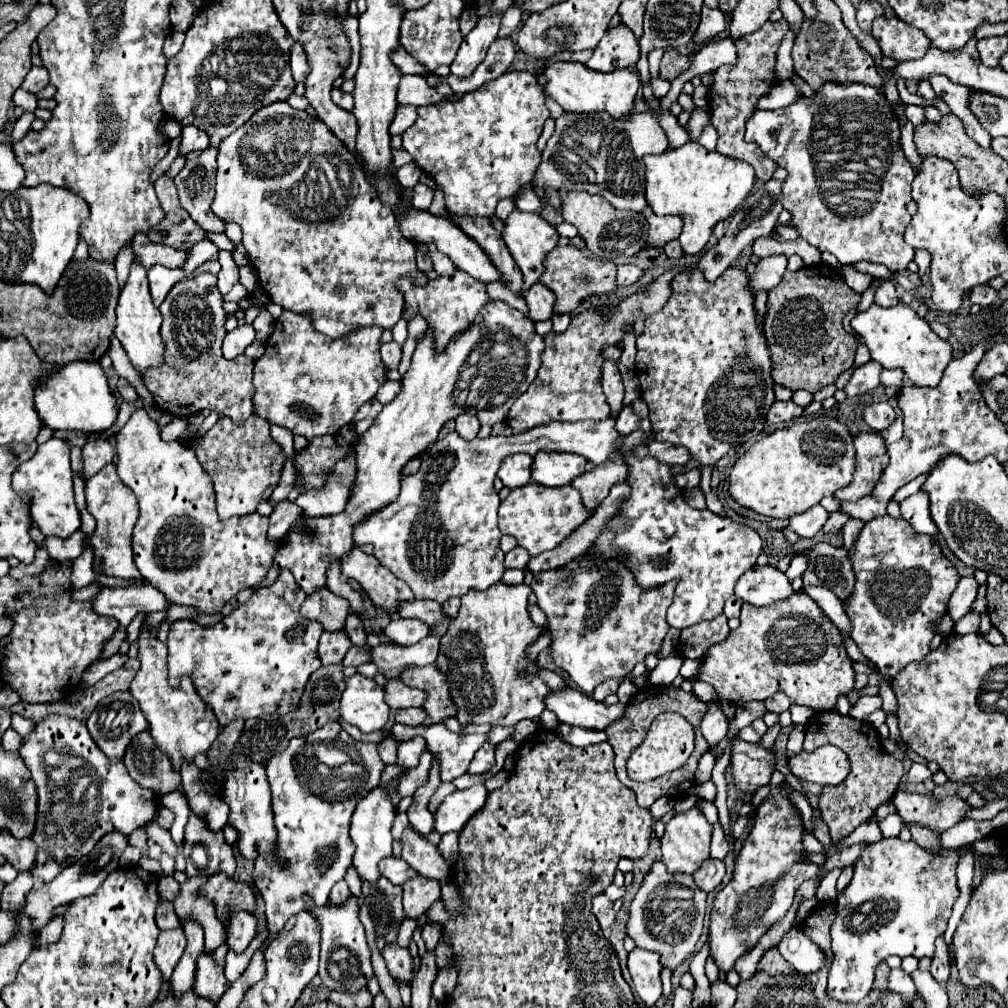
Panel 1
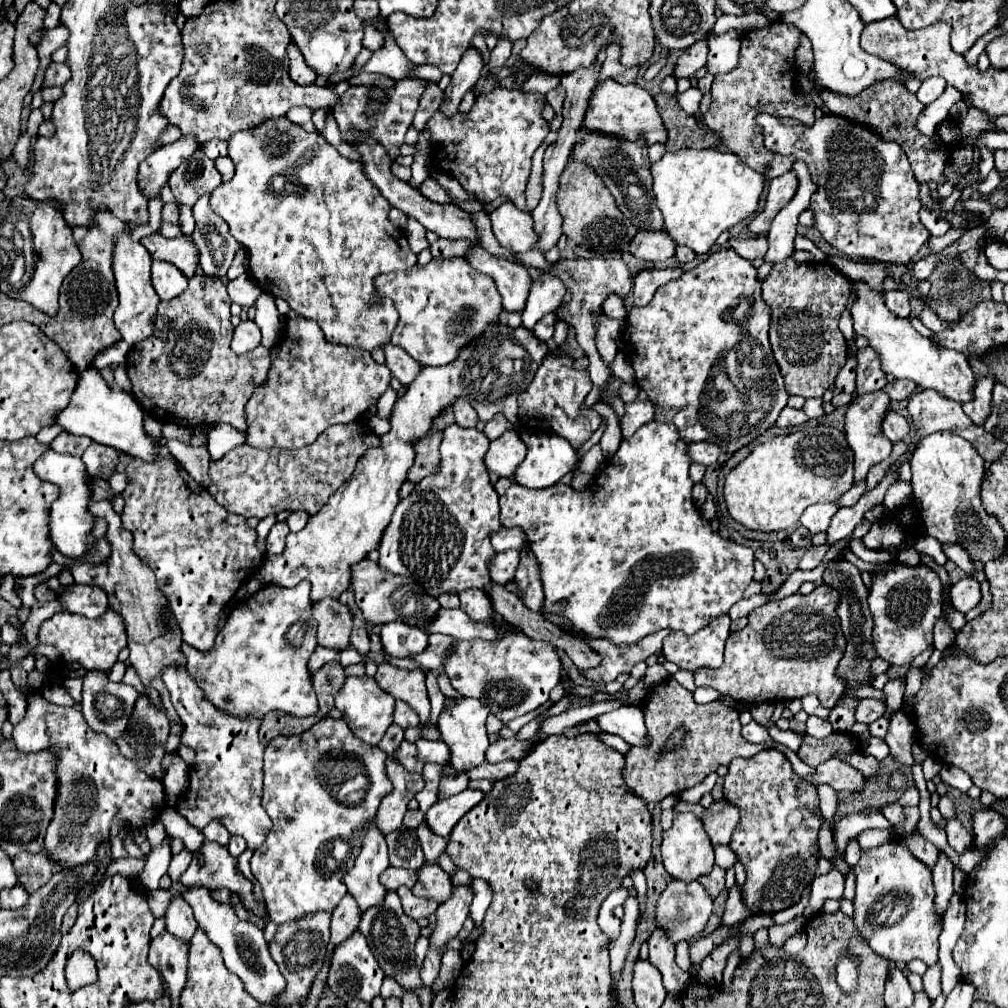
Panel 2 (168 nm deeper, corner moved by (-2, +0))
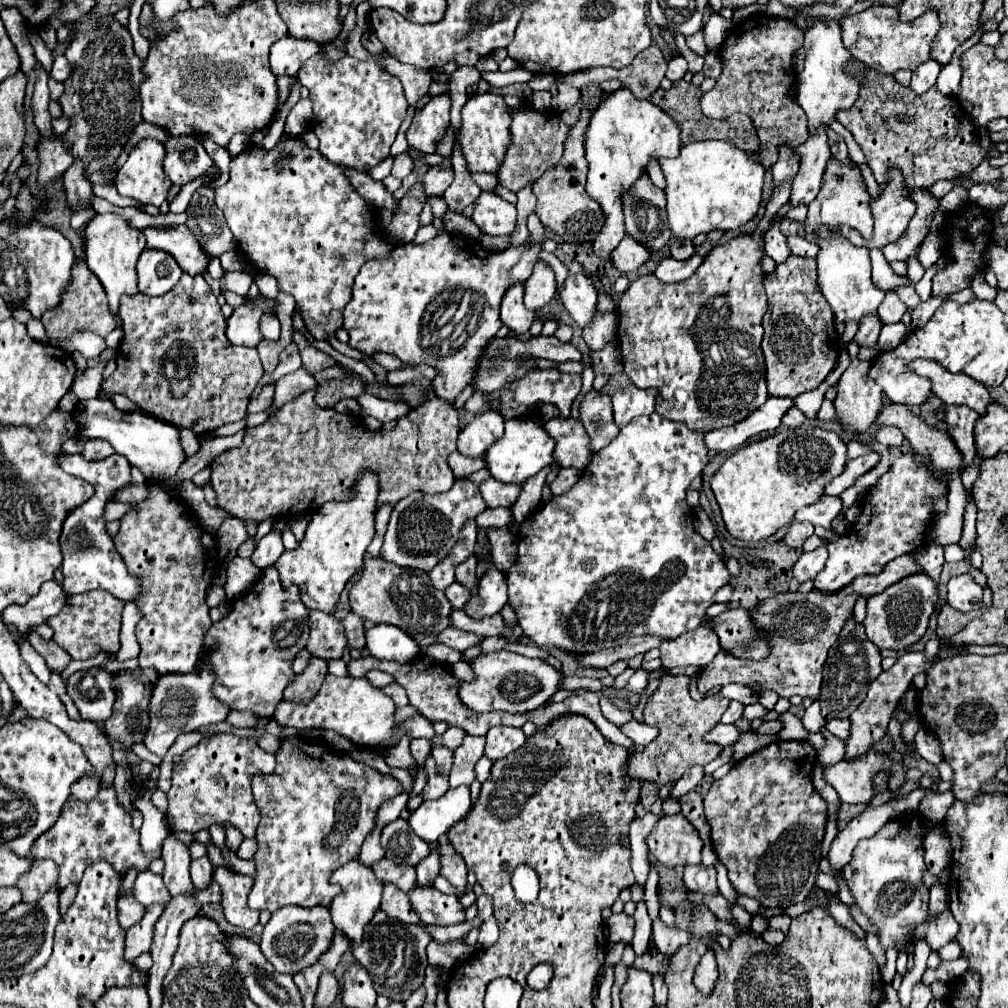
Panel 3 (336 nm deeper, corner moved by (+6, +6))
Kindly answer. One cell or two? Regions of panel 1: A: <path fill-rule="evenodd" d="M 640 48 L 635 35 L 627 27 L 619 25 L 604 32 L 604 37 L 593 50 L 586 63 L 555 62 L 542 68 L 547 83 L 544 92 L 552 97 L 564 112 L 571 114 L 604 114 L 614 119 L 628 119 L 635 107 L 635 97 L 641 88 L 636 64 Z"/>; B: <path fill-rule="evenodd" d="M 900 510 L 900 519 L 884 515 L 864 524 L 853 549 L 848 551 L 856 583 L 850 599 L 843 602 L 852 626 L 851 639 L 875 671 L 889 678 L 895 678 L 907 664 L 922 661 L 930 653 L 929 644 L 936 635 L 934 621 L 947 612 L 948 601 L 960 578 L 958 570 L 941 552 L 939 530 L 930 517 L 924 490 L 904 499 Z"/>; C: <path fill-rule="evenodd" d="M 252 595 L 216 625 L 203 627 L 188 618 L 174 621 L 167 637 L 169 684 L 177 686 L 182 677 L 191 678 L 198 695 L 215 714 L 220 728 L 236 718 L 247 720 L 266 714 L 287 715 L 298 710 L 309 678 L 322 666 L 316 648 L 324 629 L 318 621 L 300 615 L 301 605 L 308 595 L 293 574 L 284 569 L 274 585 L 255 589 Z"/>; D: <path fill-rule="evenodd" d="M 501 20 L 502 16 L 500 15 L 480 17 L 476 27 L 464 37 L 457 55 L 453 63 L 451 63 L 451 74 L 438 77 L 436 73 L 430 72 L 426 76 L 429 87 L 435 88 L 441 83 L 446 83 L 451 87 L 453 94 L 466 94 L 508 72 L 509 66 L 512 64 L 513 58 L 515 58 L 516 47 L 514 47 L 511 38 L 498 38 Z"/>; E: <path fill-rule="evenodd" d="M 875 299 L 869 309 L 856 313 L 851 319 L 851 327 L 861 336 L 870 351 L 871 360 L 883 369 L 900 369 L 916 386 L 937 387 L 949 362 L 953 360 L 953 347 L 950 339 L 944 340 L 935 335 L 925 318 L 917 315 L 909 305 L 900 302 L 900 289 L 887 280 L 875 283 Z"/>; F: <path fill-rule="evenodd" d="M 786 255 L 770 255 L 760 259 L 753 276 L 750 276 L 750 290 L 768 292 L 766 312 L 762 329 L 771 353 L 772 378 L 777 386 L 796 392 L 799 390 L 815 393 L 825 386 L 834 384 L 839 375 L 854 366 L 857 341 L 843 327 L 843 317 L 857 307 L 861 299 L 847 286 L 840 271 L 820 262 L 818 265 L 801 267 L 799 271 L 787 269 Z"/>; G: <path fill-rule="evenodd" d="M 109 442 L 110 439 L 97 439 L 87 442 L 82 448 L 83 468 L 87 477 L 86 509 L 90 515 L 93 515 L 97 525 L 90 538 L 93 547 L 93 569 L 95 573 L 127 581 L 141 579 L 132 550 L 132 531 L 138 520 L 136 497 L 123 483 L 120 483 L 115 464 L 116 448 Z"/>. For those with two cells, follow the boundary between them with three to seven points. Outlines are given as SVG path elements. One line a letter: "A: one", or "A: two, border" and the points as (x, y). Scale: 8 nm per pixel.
A: two, border (583, 64), (592, 70), (603, 72), (630, 65), (635, 66)
B: two, border (901, 518), (916, 532), (925, 534), (933, 542), (937, 543)
C: one
D: two, border (498, 38), (488, 47), (484, 58), (468, 76), (460, 77), (451, 74)
E: two, border (900, 302), (887, 307), (874, 303)
F: two, border (786, 268), (780, 280), (767, 291)
G: two, border (114, 463), (107, 464), (87, 478)

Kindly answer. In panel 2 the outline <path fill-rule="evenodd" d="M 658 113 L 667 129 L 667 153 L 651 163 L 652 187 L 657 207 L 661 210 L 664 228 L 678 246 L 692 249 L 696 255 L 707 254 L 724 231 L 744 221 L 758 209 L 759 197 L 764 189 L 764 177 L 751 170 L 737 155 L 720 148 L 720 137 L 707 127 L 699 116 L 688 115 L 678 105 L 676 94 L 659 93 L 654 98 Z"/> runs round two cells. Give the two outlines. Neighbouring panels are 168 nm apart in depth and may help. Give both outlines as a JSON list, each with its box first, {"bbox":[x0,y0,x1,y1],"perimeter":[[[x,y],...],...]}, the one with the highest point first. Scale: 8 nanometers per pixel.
[{"bbox":[654,93,720,152],"perimeter":[[[659,93],[654,98],[658,113],[667,129],[667,152],[686,148],[707,149],[720,146],[720,137],[699,116],[688,115],[678,105],[676,94]]]},{"bbox":[651,147,764,255],"perimeter":[[[720,147],[707,149],[686,148],[667,152],[651,163],[652,187],[657,207],[661,210],[664,228],[678,246],[692,249],[696,255],[707,254],[715,247],[715,241],[724,231],[744,221],[758,209],[759,197],[764,189],[764,177],[751,170],[737,155]]]}]

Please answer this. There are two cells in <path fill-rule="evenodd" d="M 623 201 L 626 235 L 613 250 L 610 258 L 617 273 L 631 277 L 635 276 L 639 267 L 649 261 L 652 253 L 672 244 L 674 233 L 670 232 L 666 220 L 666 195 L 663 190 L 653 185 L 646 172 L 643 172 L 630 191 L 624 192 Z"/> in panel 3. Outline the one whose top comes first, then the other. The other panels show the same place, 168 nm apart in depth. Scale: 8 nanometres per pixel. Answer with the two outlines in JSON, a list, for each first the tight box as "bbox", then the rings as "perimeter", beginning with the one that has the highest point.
[{"bbox":[624,172,674,254],"perimeter":[[[646,172],[630,191],[624,192],[624,222],[626,234],[645,246],[650,254],[661,251],[664,247],[670,246],[674,241],[674,233],[670,232],[668,220],[666,220],[666,195],[663,190],[653,185]]]},{"bbox":[610,234,650,277],"perimeter":[[[627,234],[610,255],[617,273],[628,277],[635,276],[639,267],[645,265],[650,257],[648,249]]]}]

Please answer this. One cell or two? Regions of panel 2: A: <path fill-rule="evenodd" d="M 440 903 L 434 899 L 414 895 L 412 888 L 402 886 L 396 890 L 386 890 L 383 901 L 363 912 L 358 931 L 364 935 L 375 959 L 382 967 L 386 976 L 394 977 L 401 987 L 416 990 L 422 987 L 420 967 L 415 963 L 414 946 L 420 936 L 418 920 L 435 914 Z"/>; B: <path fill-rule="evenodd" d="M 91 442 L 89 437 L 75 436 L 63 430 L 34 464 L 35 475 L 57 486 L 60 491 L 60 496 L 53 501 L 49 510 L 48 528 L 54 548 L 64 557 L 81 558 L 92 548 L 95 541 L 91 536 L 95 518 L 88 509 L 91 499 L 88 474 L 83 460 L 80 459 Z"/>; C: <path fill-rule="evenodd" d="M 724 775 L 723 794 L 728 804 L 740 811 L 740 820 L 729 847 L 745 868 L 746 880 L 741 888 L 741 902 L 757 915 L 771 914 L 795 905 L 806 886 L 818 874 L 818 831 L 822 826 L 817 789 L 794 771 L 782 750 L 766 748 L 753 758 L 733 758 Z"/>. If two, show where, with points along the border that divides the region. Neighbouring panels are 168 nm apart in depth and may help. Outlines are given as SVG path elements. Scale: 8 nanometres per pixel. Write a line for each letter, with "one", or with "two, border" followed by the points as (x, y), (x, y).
A: two, border (396, 890), (395, 892), (399, 897), (402, 909), (417, 921)
B: two, border (49, 446), (58, 452), (72, 453), (79, 458)
C: one

